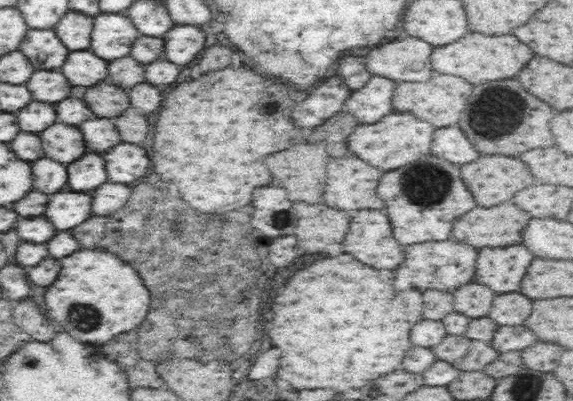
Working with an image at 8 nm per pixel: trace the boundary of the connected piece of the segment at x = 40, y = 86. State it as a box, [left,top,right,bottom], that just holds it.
[26,70,71,103]

